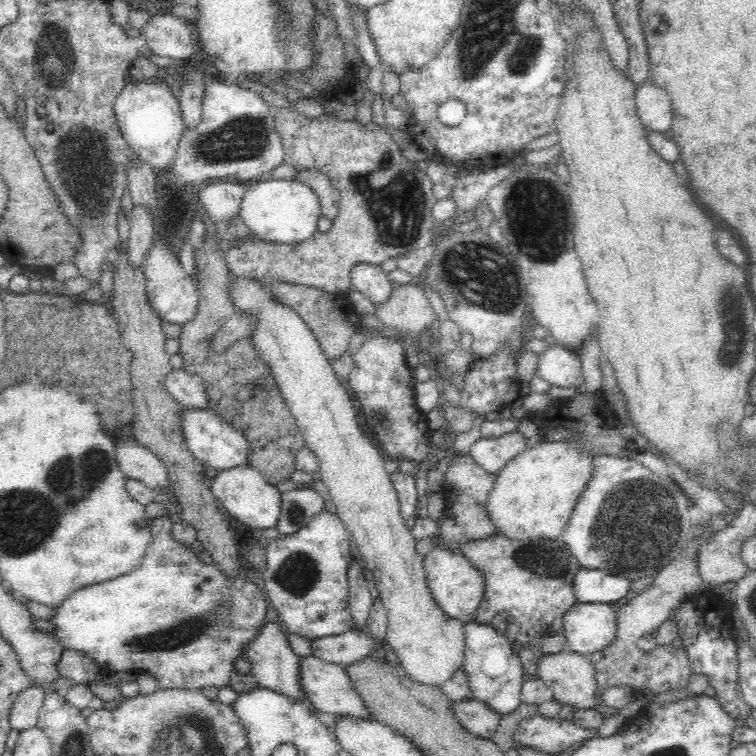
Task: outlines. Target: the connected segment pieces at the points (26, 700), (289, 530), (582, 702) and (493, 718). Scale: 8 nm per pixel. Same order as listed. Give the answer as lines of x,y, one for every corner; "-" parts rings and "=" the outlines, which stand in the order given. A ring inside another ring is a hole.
36,686
26,688
18,694
10,708
9,722
12,729
22,732
37,725
45,694
=
295,488
282,494
282,510
276,526
279,534
292,534
325,509
324,498
312,488
=
552,654
543,659
539,665
538,677
553,692
553,699
556,699
561,705
570,705
575,709
595,709
604,703
600,700
598,694
598,682
593,663
587,656
580,654
=
473,696
462,702
451,700
450,709
460,726
463,726
470,734
485,739
492,738
501,719
486,704
479,702

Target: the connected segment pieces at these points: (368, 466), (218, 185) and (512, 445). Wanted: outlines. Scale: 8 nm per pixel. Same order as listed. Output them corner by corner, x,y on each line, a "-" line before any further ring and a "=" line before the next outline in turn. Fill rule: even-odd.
230,273
229,286
227,288
229,289
230,301
235,311
242,315
246,315
248,318
253,318
253,331
251,332
250,341
254,347
255,353
267,366
271,377
274,379
278,392
282,395
287,411
295,418
297,428
302,431
303,438
305,439
305,447
310,448
318,457
319,465
317,470
322,476
321,480
329,490
330,498
336,506
336,514
341,518
341,521
345,524
346,530
350,533
350,536
359,548
359,559
362,560
362,566
368,568
369,572
374,574
375,586
377,586
379,597
382,599
382,602
384,602
384,606
387,610
386,640
392,647
394,653
398,656
398,659
400,659
400,668
406,670
406,673
410,674
410,677
414,678
415,682
422,682
423,684
441,688
441,685
444,684
450,676
453,676
454,672
458,670
460,666
463,666
465,648
464,624
462,620
446,615
442,607
438,605
436,599
434,599
432,591
430,591
428,579
426,579
425,575
424,555
416,551
416,538
414,538
414,534
412,534
412,529
410,530
410,528
406,526
406,519
400,510
398,491
396,487
394,487
390,474
388,474
386,466
384,465
387,457
382,452
382,449
374,444
372,438
366,436
366,432
362,432
362,428
360,428
360,424
358,424
358,406
354,404
354,395
348,390
345,381
338,379
338,376
336,376
336,372
332,369
332,360
326,357
324,351
321,350
316,335
314,335
312,329
306,324
306,321
302,319
302,316
298,314
296,310
279,302
279,300
275,298
270,286
266,286
266,283
254,277
254,275
233,275
=
215,181
203,184
200,191
200,204
208,216
216,225
217,222
229,222
240,220
241,203
244,197
244,188
231,181
=
513,430
493,438
480,438
471,446
469,454
488,473
498,474
507,462
524,452
526,446
528,438
522,432

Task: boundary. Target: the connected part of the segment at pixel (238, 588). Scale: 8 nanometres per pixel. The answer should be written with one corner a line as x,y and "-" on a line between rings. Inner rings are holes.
162,515
156,517
151,522
151,539
146,554
136,570
130,570
128,574
121,574
110,581
104,581
102,584
95,584
78,590
78,594
74,594
70,600
62,602
62,606
58,606
56,616
52,618
52,623
58,627
54,636
65,644
66,650
80,650
86,656
92,658
103,671
103,675
111,675
118,672
145,672
156,678
159,690
165,689
187,689
192,691
202,691
208,688
226,688
230,687
231,681
236,672
236,658
243,657
247,649
259,638
265,626
270,624
266,614
268,612
268,599
264,590
258,588
258,584
252,580
248,580
243,573
235,575
227,575
209,561
206,556
194,552
190,548
190,544
184,544
180,540
176,540
176,536
172,534
172,530
179,527
179,522
171,515

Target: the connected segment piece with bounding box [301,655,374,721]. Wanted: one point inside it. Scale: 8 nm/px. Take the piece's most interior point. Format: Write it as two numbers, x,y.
328,686

